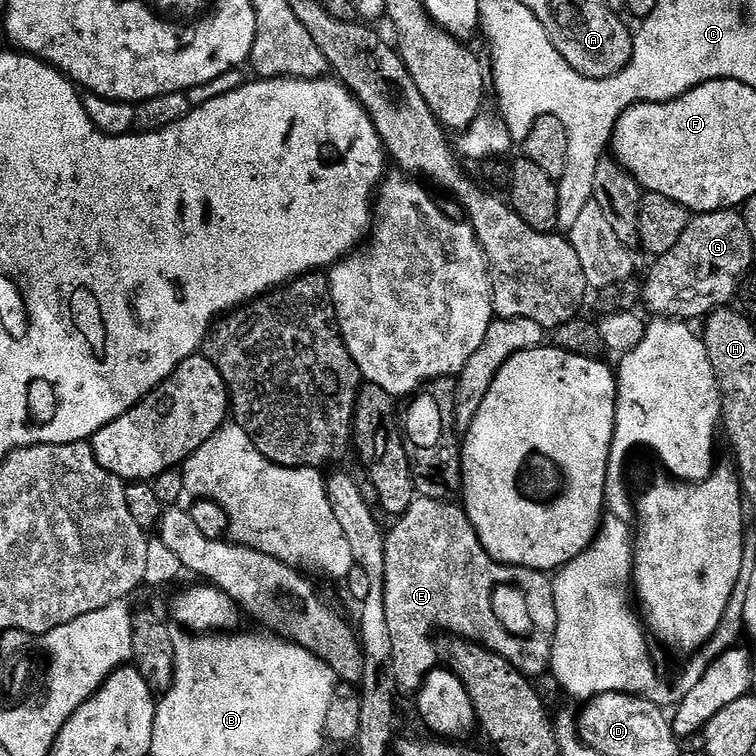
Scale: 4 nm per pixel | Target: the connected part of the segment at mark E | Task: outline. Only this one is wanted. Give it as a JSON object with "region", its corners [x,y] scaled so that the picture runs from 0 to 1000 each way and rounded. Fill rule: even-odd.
{"region":[[[557,656],[554,659],[546,660],[545,668],[538,672],[537,676],[534,676],[534,681],[528,684],[522,689],[524,693],[517,700],[516,697],[512,700],[508,716],[511,717],[511,759],[508,761],[508,796],[509,796],[509,804],[511,804],[511,828],[515,829],[516,836],[516,854],[519,856],[519,893],[522,898],[525,911],[530,917],[534,915],[545,915],[544,918],[554,917],[557,905],[561,903],[562,894],[566,893],[567,889],[571,888],[573,884],[578,882],[579,878],[579,862],[578,858],[574,856],[571,857],[571,852],[569,848],[566,848],[566,835],[570,833],[570,831],[583,831],[585,835],[593,836],[587,839],[597,839],[599,843],[603,844],[612,844],[616,847],[623,847],[627,852],[636,852],[639,857],[646,857],[651,862],[657,862],[664,870],[669,870],[684,884],[687,889],[692,889],[694,894],[700,897],[710,897],[709,894],[714,894],[718,892],[718,889],[724,890],[726,888],[728,880],[730,877],[730,851],[733,849],[733,839],[735,837],[735,824],[738,823],[738,812],[735,811],[735,803],[733,802],[733,786],[730,784],[730,767],[726,766],[724,761],[718,757],[708,757],[705,751],[679,751],[675,746],[660,746],[660,743],[656,742],[651,734],[648,734],[643,726],[638,722],[638,717],[632,712],[632,706],[627,701],[627,696],[622,690],[622,685],[619,684],[619,679],[614,676],[612,671],[607,665],[603,664],[579,664],[578,661],[570,661],[569,659],[563,659],[562,656]],[[660,772],[677,772],[677,778],[683,783],[689,783],[690,787],[693,787],[693,810],[698,815],[683,815],[679,817],[679,820],[660,820],[659,816],[655,815],[653,811],[651,811],[651,787],[656,783],[656,776],[660,775]]]}

